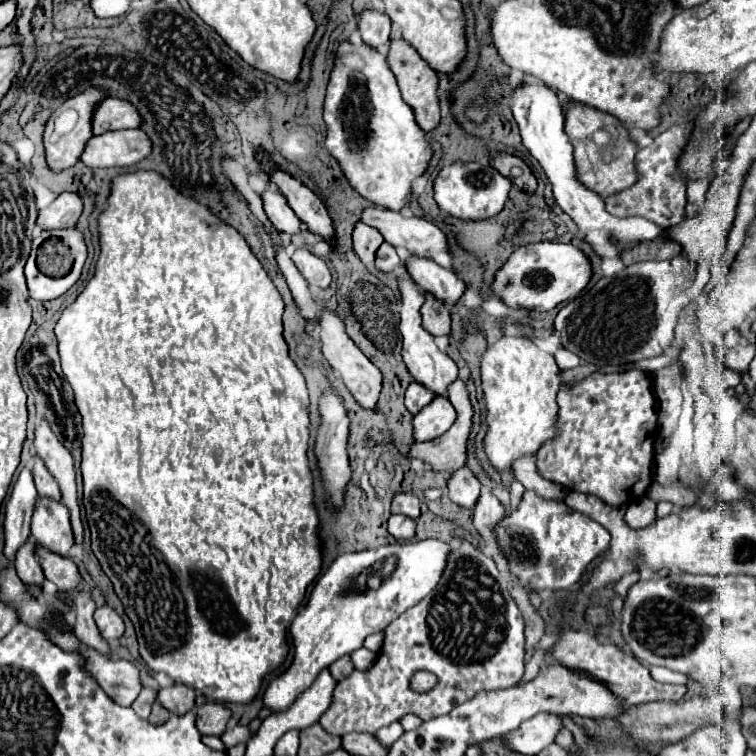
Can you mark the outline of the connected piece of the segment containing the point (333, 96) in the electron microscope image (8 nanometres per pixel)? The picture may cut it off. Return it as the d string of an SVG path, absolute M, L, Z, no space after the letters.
M365 11L359 17L359 33L365 45L353 47L347 41L337 51L325 99L325 147L339 161L345 179L361 197L385 209L401 211L409 205L413 181L427 171L433 147L415 123L411 107L403 101L385 57L375 51L389 43L391 21L379 11Z

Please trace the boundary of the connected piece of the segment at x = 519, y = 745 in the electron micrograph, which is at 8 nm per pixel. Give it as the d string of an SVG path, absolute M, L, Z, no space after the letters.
M537 713L535 717L527 719L517 733L511 731L511 735L503 735L507 747L511 751L523 753L523 755L537 755L543 751L543 747L551 745L555 741L555 735L563 729L563 717L555 713Z

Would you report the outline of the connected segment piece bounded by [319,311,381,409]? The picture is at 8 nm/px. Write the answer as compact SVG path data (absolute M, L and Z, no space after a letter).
M323 311L321 315L321 343L323 343L323 355L329 361L331 369L339 373L345 389L355 397L355 401L363 407L363 409L373 409L377 399L379 399L379 391L381 391L381 373L379 369L361 353L361 349L349 339L349 335L345 333L345 325L339 319L337 313L331 311Z

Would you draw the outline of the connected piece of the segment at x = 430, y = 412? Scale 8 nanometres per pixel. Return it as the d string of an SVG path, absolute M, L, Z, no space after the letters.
M433 399L413 417L415 441L431 441L443 435L455 421L455 409L449 399Z

